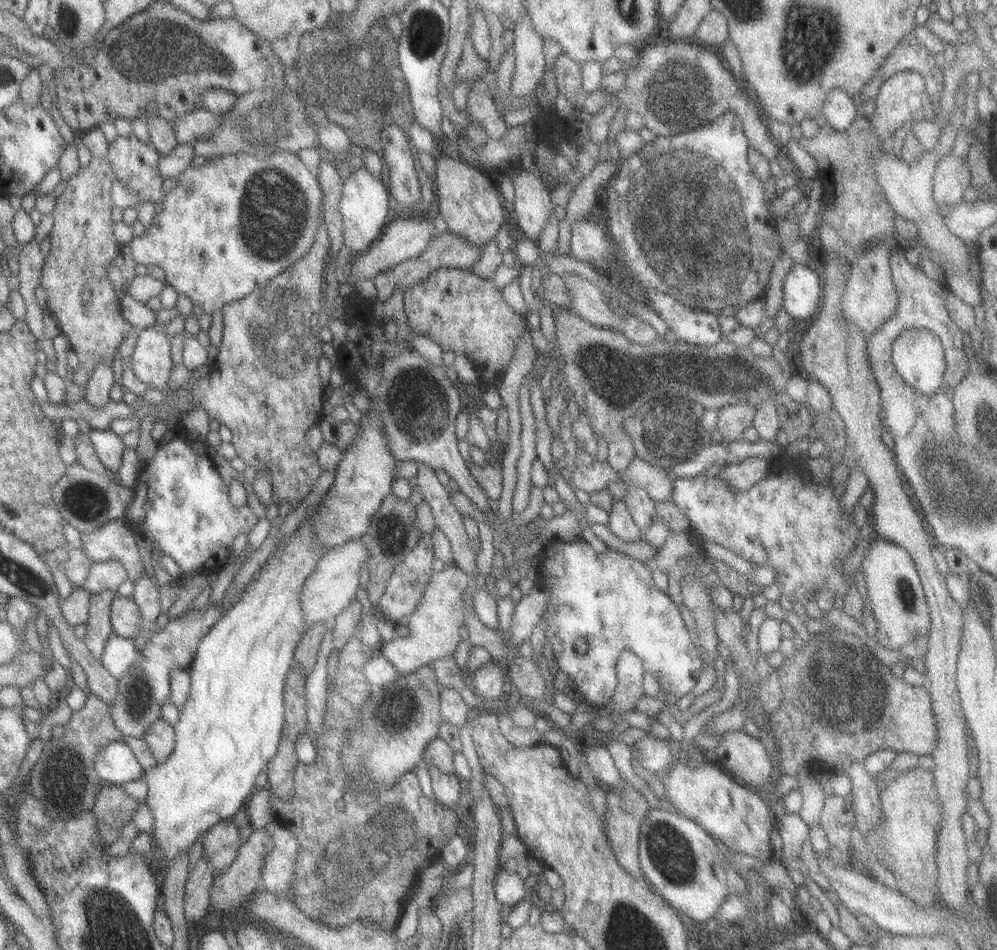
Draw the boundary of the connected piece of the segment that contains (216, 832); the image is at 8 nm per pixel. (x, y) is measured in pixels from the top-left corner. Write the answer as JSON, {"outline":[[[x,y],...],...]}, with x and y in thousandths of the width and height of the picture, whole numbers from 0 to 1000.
{"outline":[[[233,862],[215,867],[204,880],[203,903],[209,905],[212,917],[222,921],[236,903],[240,887],[240,873]]]}

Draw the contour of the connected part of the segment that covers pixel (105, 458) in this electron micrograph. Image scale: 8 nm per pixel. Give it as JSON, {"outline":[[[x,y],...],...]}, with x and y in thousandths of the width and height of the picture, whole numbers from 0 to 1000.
{"outline":[[[108,452],[91,453],[88,459],[97,485],[105,495],[115,498],[119,494],[124,471],[120,459]]]}

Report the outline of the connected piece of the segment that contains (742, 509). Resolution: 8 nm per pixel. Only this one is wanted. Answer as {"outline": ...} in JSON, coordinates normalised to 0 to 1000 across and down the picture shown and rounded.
{"outline":[[[781,495],[781,499],[769,499],[769,502],[745,518],[734,517],[718,501],[705,503],[702,498],[691,504],[677,504],[672,527],[690,547],[693,568],[697,569],[702,579],[707,569],[715,571],[747,591],[758,595],[773,595],[776,611],[782,615],[783,626],[787,626],[792,633],[798,632],[807,638],[815,627],[813,624],[821,622],[823,617],[829,618],[836,625],[847,627],[851,616],[844,603],[844,594],[861,576],[862,558],[854,551],[852,539],[847,539],[843,534],[842,522],[836,518],[835,511],[827,507],[819,509],[816,505],[805,506],[793,497],[795,495],[789,495],[789,509],[785,497]]]}

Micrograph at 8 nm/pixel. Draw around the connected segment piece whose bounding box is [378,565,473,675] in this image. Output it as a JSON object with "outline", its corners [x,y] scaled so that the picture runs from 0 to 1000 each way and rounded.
{"outline":[[[456,595],[446,596],[442,601],[433,601],[429,614],[425,617],[420,636],[404,654],[410,667],[406,671],[397,668],[379,681],[381,689],[394,701],[398,711],[413,709],[433,695],[446,694],[453,688],[462,673],[460,669],[464,646],[462,625],[466,623],[473,607]]]}

